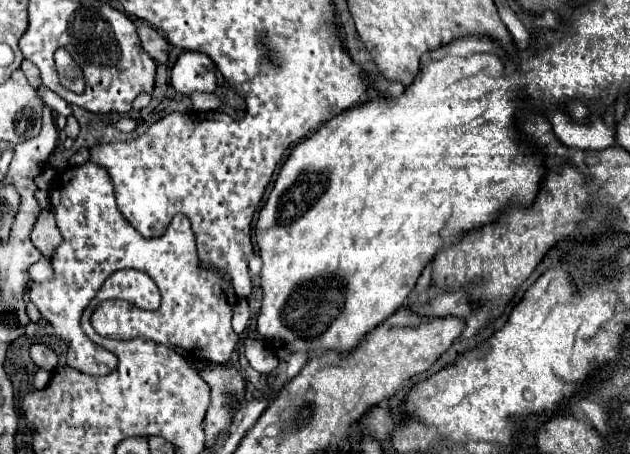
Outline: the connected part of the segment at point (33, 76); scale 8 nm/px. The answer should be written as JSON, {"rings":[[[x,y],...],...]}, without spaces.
{"rings":[[[27,59],[21,63],[21,71],[25,73],[25,77],[27,77],[27,81],[31,83],[31,87],[39,87],[41,85],[41,77],[39,77],[39,69],[35,67],[35,65],[31,65]]]}

